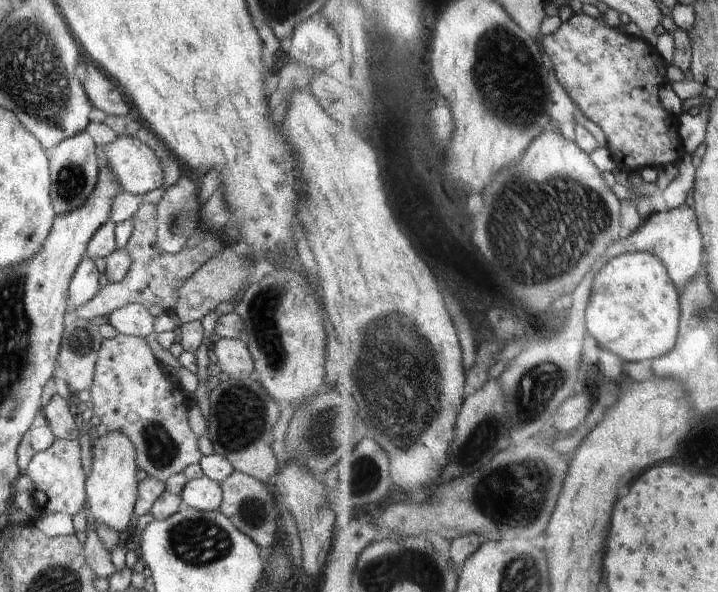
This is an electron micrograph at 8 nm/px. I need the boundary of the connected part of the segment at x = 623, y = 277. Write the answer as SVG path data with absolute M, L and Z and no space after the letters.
M652 253L624 254L620 258L614 258L596 278L592 304L588 308L588 330L602 348L608 348L628 362L655 361L677 348L681 336L680 302L680 292L660 258L656 258Z

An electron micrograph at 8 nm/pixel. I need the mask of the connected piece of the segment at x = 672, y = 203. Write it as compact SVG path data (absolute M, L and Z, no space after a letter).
M684 152L679 166L679 176L663 192L663 197L672 211L686 205L689 191L694 188L696 182L696 168L692 164L692 155Z

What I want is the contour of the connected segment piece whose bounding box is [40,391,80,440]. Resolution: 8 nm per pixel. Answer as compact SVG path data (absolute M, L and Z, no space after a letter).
M52 391L48 401L40 408L44 418L48 421L56 439L78 439L80 427L74 423L74 418L68 407L65 395Z

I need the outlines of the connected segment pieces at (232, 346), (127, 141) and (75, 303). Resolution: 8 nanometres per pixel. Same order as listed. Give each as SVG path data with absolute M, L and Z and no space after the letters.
M221 338L213 341L221 371L232 379L248 379L255 366L245 340Z
M117 136L110 144L104 147L104 158L101 159L101 164L106 164L115 174L119 185L124 191L133 195L143 195L164 184L164 171L161 160L156 156L156 153L138 137Z
M84 256L74 271L69 284L69 304L71 308L81 307L90 299L93 299L101 290L103 281L103 275L98 272L96 265L88 256Z

